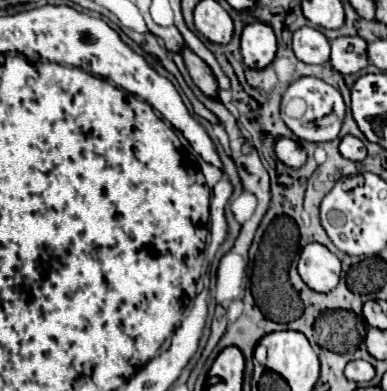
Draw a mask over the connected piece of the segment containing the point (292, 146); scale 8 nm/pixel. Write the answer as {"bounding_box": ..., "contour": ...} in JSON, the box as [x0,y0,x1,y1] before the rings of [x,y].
{"bounding_box":[276,139,306,169],"contour":[[[294,139],[276,141],[276,155],[284,165],[294,167],[294,169],[300,169],[306,163],[306,151]]]}

